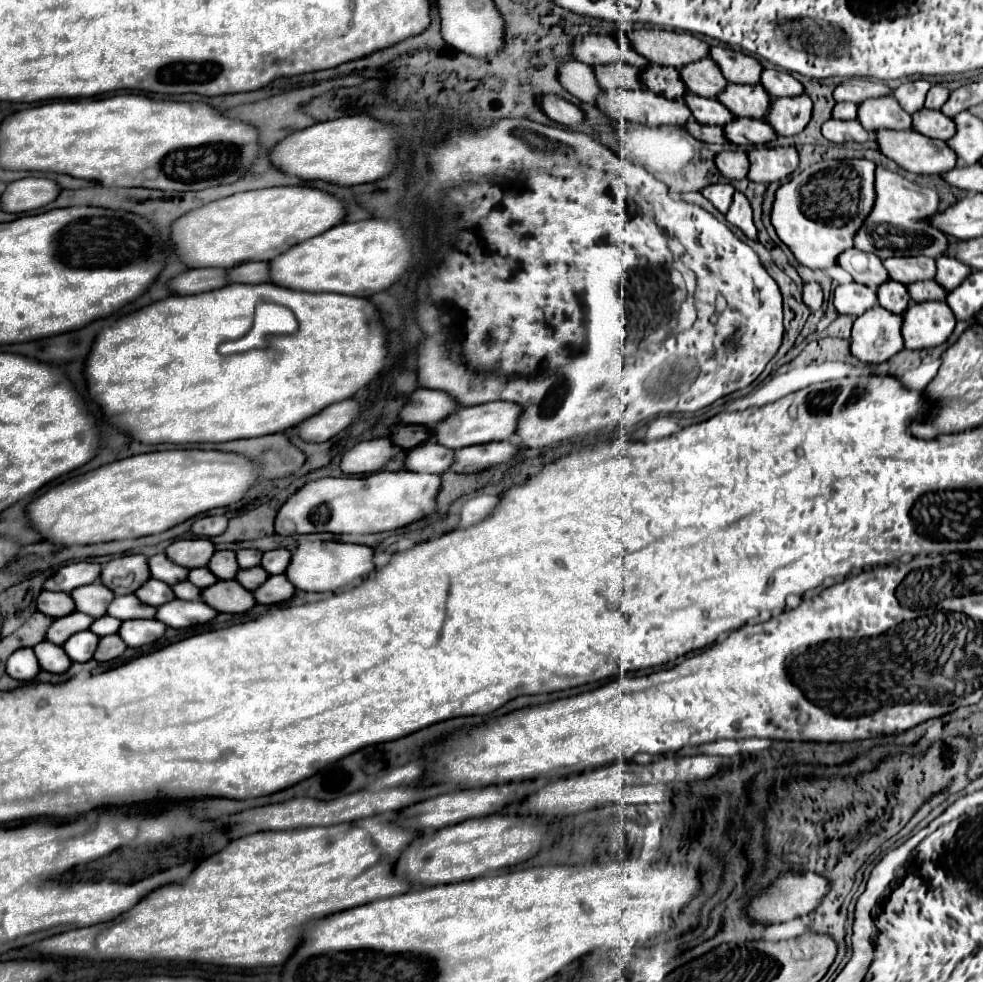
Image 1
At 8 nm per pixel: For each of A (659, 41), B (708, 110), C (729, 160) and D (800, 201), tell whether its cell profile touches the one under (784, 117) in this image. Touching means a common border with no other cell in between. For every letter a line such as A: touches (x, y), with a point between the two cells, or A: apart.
A: apart
B: apart
C: apart
D: apart

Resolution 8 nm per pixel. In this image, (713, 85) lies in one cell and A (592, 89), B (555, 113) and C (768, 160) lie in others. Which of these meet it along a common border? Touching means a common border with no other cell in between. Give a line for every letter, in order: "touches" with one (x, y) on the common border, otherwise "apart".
A: apart
B: apart
C: apart

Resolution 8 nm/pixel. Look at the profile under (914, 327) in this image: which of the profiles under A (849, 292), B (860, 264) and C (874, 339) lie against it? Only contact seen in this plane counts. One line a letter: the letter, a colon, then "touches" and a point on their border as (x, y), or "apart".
A: apart
B: apart
C: touches (900, 332)

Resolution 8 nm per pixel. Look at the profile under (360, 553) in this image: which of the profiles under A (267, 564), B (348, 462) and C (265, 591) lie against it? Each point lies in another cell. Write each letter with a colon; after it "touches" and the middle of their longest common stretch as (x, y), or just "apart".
A: touches (288, 562)
B: apart
C: touches (289, 581)

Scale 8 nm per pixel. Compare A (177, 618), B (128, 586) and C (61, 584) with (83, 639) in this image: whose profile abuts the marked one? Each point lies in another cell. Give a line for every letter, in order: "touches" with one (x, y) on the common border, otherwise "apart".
A: apart
B: apart
C: apart

